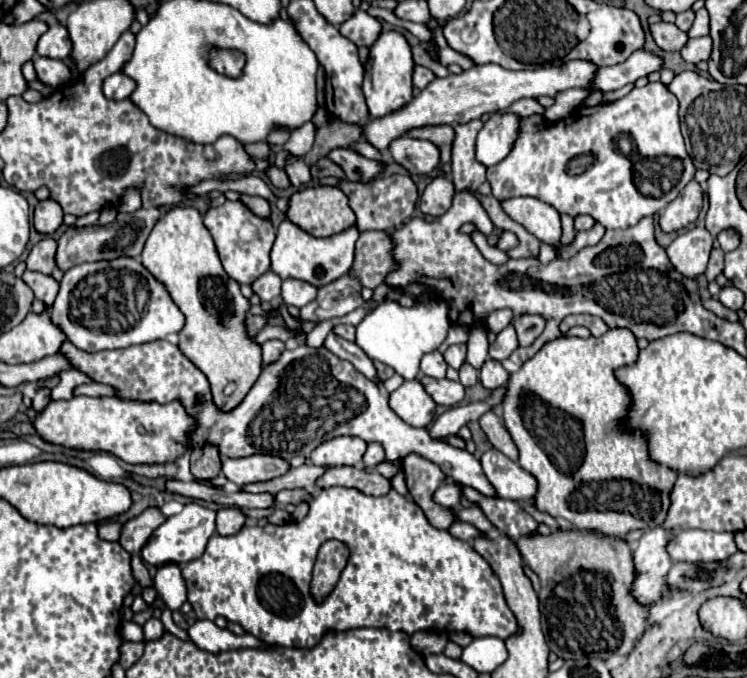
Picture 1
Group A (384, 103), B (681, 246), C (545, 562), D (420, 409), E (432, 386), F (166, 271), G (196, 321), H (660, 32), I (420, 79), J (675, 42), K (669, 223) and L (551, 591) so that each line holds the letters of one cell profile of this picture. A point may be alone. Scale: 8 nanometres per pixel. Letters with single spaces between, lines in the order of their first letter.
A
B
C L
D
E
F G
H J
I
K

